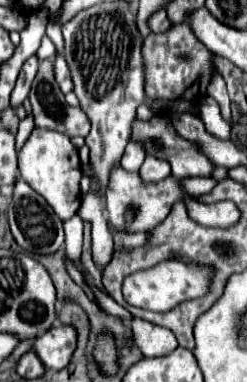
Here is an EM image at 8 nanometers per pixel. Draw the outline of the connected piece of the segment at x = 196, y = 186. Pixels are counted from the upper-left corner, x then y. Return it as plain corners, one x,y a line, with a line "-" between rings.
184,178
184,180
180,180
180,184
186,194
200,196
200,194
210,192
214,188
216,180
212,180
212,178

